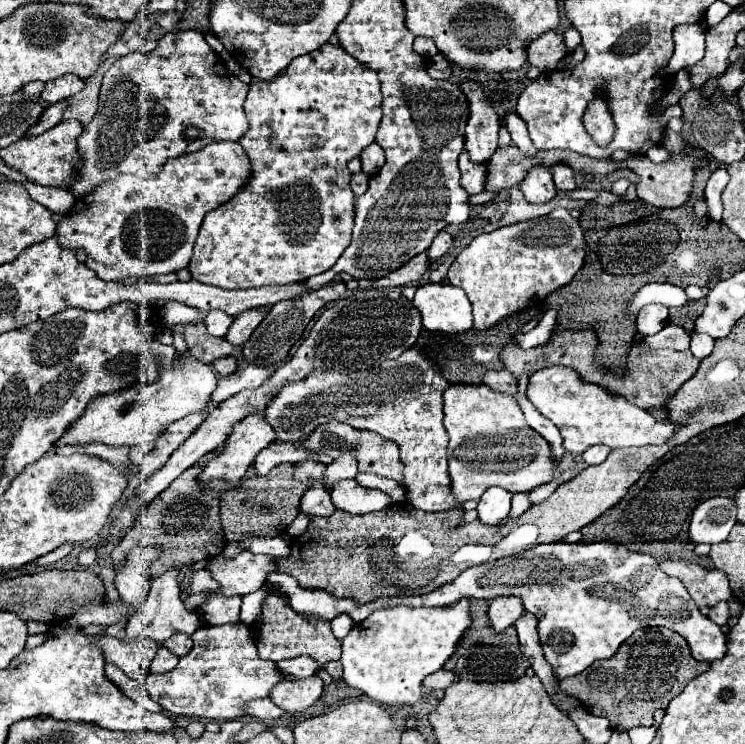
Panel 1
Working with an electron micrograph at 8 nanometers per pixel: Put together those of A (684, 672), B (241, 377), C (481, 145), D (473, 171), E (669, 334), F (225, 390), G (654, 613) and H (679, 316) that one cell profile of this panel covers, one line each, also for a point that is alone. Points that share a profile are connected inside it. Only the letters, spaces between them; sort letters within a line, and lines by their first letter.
A
B F
C
D
E
G
H

